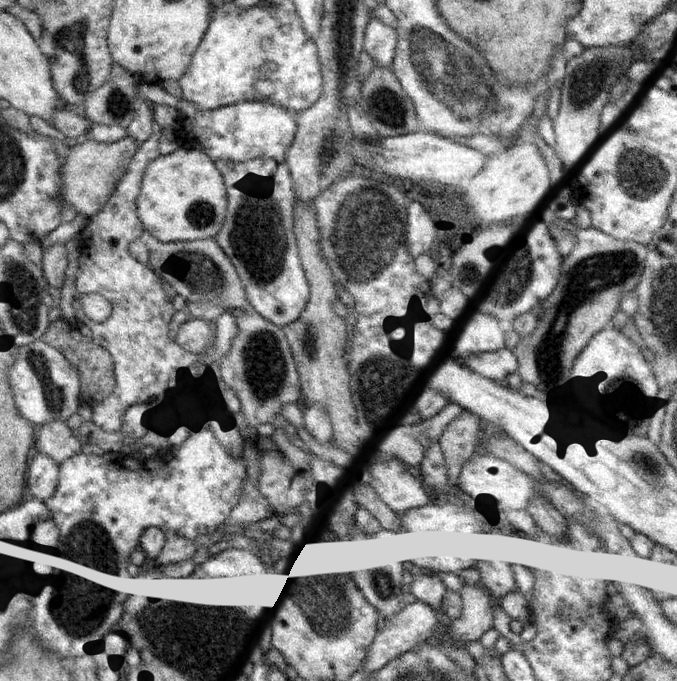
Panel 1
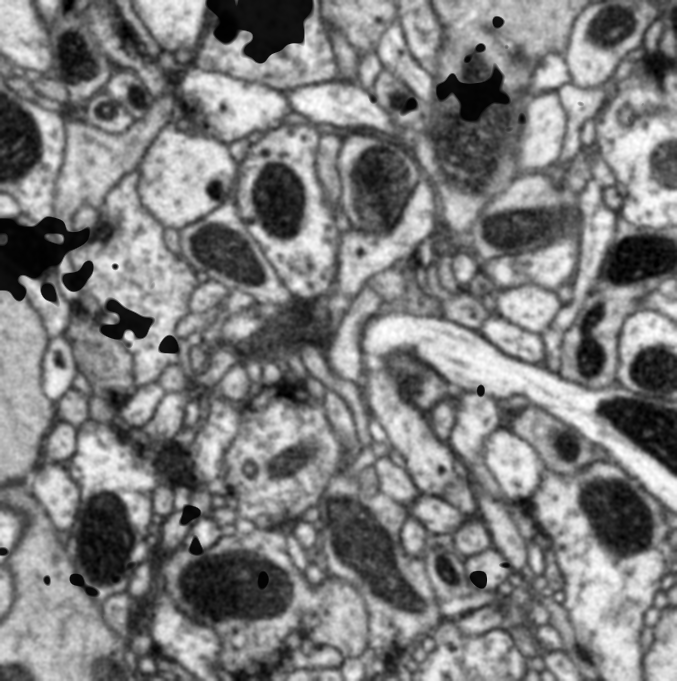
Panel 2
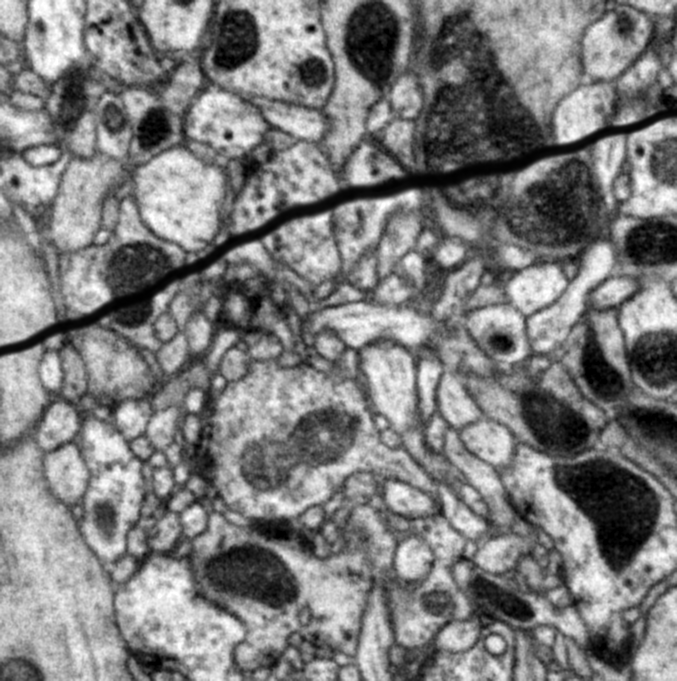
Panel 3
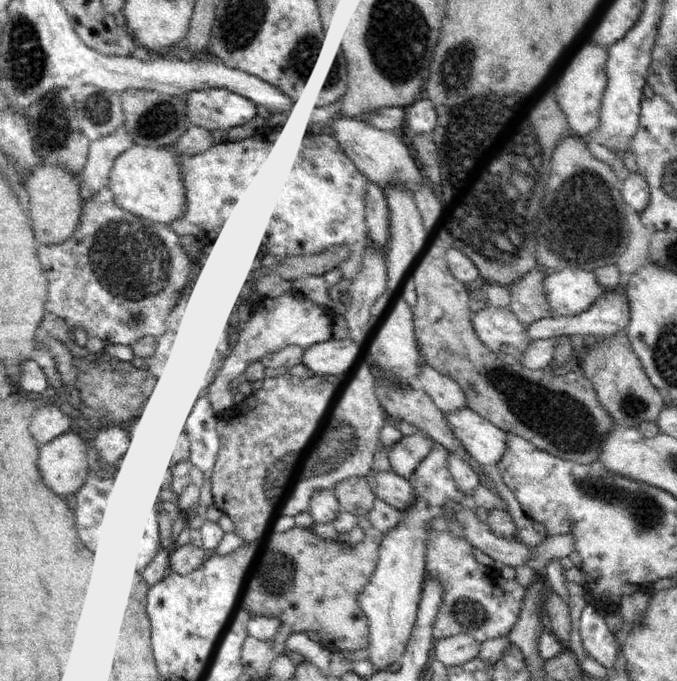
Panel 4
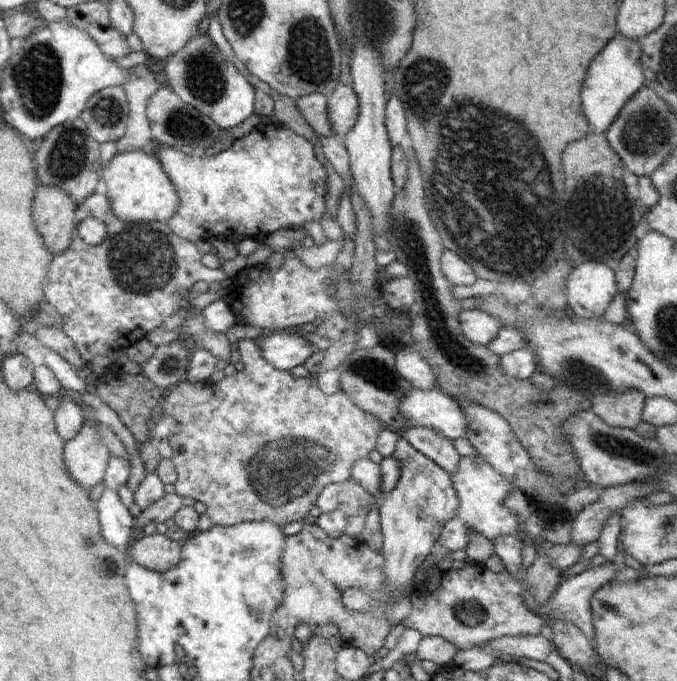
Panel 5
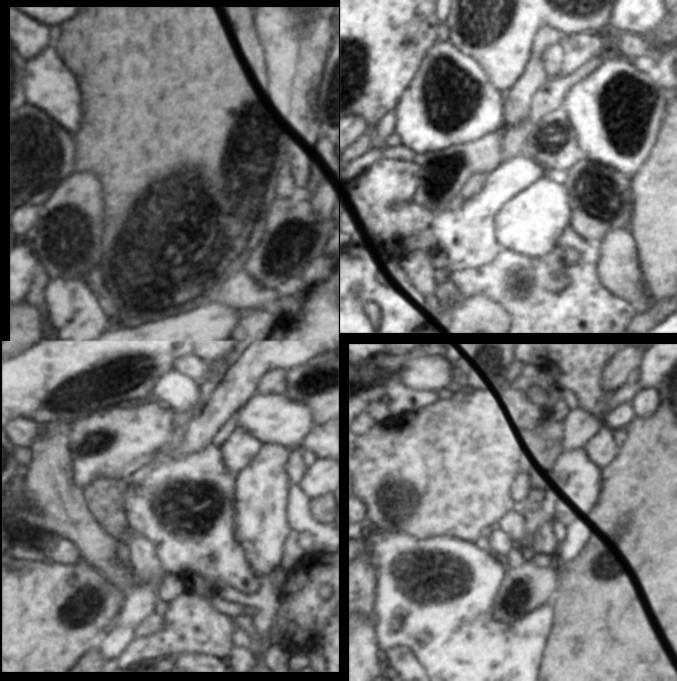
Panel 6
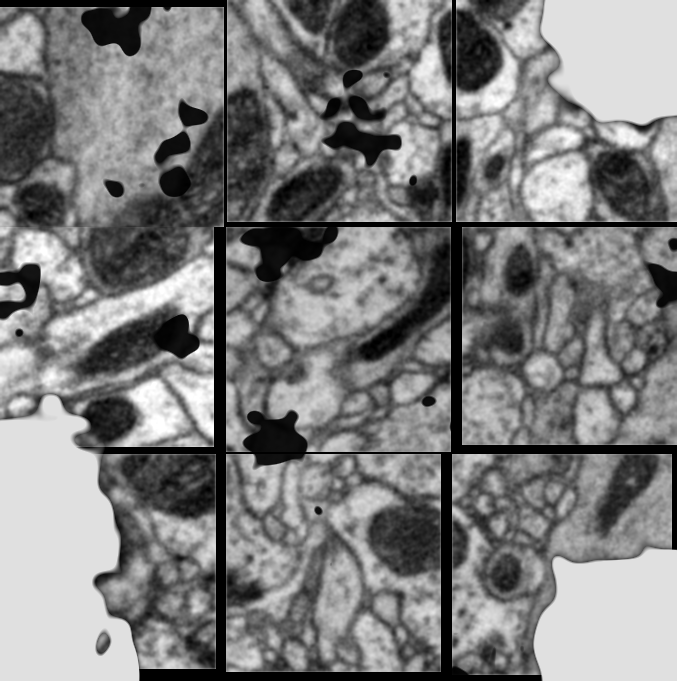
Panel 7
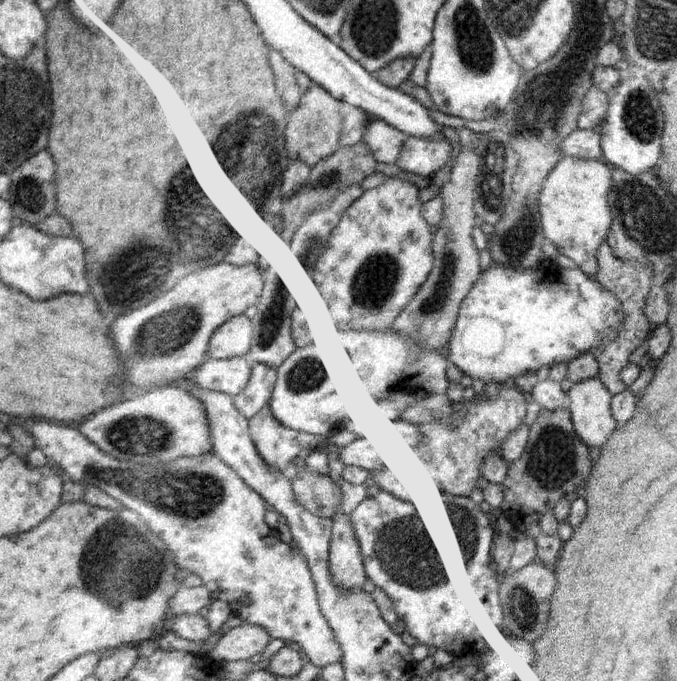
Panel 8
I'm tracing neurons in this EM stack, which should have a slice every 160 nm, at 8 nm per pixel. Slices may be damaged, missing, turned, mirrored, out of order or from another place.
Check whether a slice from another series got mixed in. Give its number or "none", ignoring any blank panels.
none

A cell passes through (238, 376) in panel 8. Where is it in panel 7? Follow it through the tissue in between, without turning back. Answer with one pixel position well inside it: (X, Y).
(204, 358)

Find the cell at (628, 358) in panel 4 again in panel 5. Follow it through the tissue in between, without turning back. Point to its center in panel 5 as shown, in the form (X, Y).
(625, 412)

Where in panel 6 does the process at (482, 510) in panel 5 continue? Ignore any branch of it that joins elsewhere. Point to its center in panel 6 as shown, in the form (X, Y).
(185, 505)

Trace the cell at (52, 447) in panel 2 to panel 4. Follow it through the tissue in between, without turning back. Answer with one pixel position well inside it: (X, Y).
(51, 422)

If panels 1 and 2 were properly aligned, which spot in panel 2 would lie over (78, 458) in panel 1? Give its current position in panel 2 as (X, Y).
(92, 436)

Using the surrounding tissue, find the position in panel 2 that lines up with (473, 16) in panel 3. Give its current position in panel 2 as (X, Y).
(468, 1)

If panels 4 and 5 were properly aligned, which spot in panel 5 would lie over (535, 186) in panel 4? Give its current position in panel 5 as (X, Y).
(537, 190)

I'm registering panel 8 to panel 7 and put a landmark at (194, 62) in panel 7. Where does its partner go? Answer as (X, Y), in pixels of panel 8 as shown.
(214, 47)

